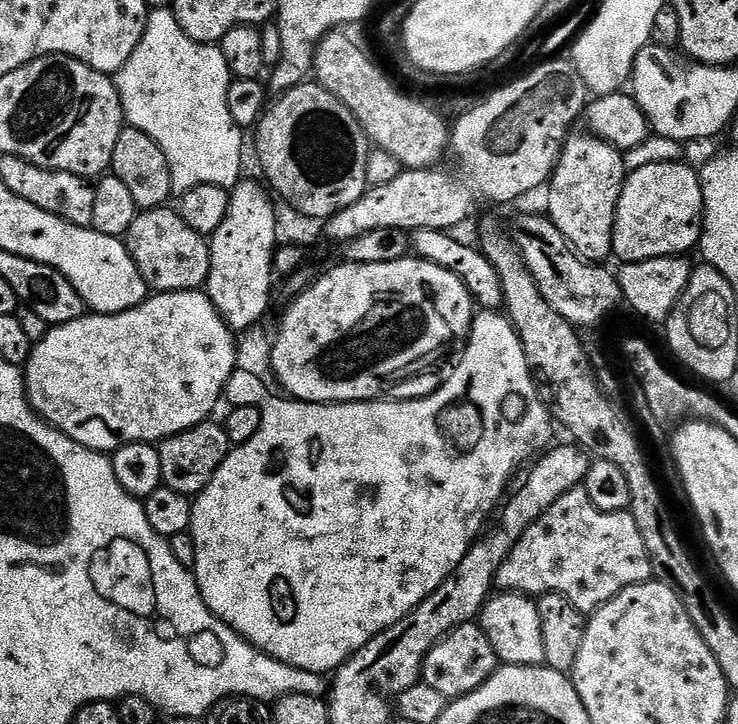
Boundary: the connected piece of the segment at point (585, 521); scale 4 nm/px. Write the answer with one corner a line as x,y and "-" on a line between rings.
563,496
555,501
550,509
537,520
533,521
527,529
521,531
509,556
497,571
497,583
508,590
524,592
532,596
544,594
558,594
564,596
571,607
581,615
590,616
600,606
614,599
619,592
627,588
635,589
644,586
653,579
651,570
651,558
648,556
642,534
635,524
635,518
628,512
599,512
590,502
576,504
572,512
574,524
556,524
560,518
560,512
564,514
568,500

